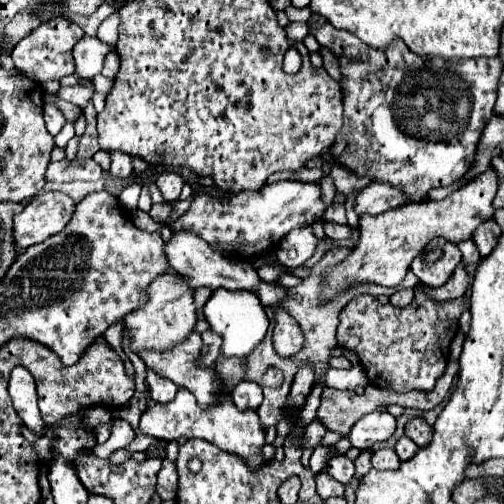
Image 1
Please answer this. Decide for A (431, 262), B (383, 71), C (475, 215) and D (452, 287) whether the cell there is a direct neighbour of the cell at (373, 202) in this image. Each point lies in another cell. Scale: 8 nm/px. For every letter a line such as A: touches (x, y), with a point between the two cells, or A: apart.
A: apart
B: touches (395, 187)
C: touches (384, 211)
D: apart

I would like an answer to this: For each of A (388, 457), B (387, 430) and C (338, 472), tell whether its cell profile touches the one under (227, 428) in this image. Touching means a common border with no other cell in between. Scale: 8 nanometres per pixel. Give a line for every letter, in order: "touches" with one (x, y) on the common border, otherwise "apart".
A: apart
B: apart
C: apart

